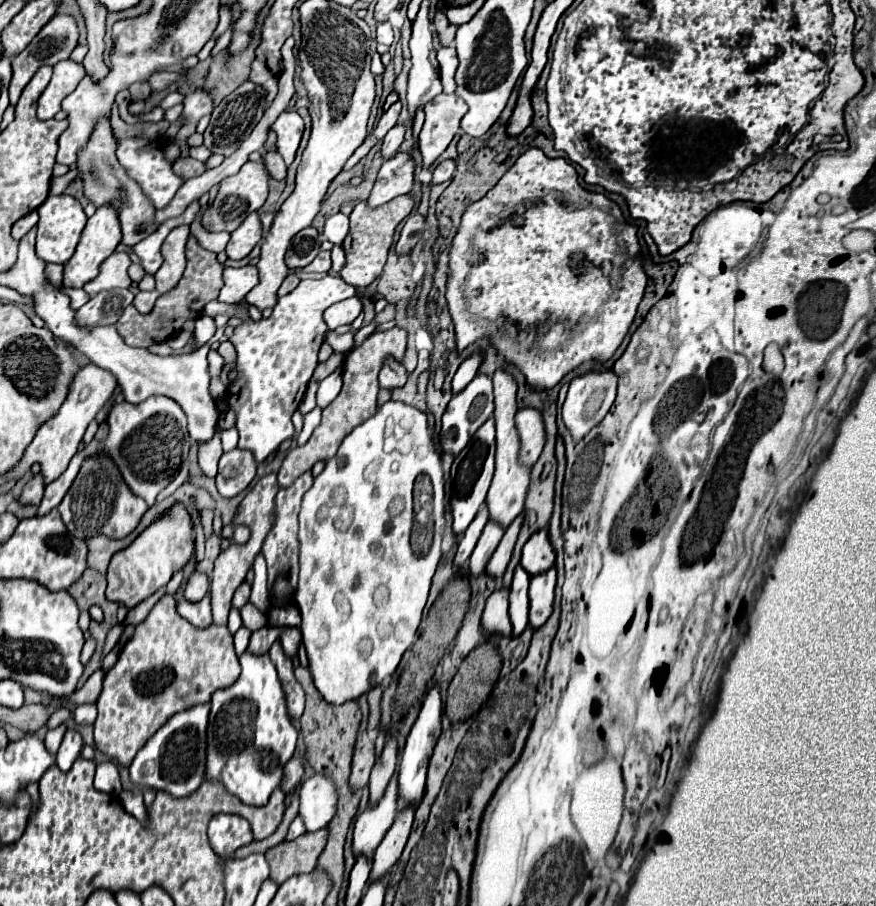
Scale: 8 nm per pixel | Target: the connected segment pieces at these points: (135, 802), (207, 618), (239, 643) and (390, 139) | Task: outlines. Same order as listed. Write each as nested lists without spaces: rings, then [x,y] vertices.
[[[122,791],[120,793],[120,801],[122,801],[122,807],[134,815],[138,821],[146,819],[146,807],[144,807],[144,801],[142,801],[142,793],[138,791]]]
[[[178,599],[178,613],[198,629],[212,625],[210,599],[202,599],[202,603],[186,603],[184,599]]]
[[[240,627],[236,633],[234,633],[234,643],[236,643],[236,653],[242,655],[250,643],[250,629],[246,627]]]
[[[398,123],[388,131],[388,135],[384,137],[384,143],[382,143],[384,159],[390,159],[390,155],[394,155],[394,151],[398,151],[400,143],[404,141],[404,131],[406,131],[404,123]]]

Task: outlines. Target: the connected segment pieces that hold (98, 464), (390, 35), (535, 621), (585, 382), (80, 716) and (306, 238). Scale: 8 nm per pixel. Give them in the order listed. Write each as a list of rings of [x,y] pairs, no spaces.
[[[94,457],[86,459],[76,481],[66,493],[66,499],[62,499],[58,505],[58,511],[70,535],[78,539],[90,539],[96,535],[106,535],[108,539],[124,539],[138,527],[140,519],[148,511],[148,505],[144,499],[138,499],[128,491],[126,483],[122,483],[118,467],[114,467],[110,459]]]
[[[384,21],[380,23],[376,29],[376,40],[378,43],[384,43],[384,45],[390,45],[394,41],[394,32],[390,21]]]
[[[556,569],[532,577],[530,581],[530,627],[542,627],[552,615],[554,605],[554,587],[556,587]]]
[[[612,369],[588,371],[586,375],[572,379],[566,403],[562,407],[562,417],[574,439],[582,439],[594,425],[598,425],[604,419],[604,415],[608,413],[608,409],[616,399],[616,385],[618,385],[618,375]]]
[[[86,703],[77,706],[73,718],[79,724],[93,724],[97,718],[95,703]]]
[[[308,227],[308,229],[300,231],[292,239],[292,247],[286,253],[286,265],[288,265],[288,269],[306,267],[320,253],[320,245],[318,245],[316,239],[318,239],[318,231],[314,227]]]

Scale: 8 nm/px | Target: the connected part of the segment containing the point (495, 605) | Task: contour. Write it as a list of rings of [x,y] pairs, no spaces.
[[[496,589],[488,601],[486,601],[486,609],[484,609],[484,617],[482,617],[482,629],[492,633],[492,635],[510,635],[512,633],[512,623],[510,623],[510,615],[508,615],[508,589]]]

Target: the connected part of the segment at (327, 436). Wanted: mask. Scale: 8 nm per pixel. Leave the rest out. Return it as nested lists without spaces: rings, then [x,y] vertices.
[[[396,325],[396,327],[386,329],[386,331],[374,331],[362,345],[354,347],[346,355],[344,365],[342,365],[342,391],[322,411],[322,423],[314,429],[308,443],[288,451],[284,463],[278,471],[280,487],[290,487],[300,475],[310,471],[316,461],[326,461],[326,459],[334,457],[338,447],[340,447],[340,441],[346,435],[350,435],[354,427],[358,427],[360,423],[364,423],[368,417],[372,417],[376,413],[376,397],[378,397],[378,389],[380,389],[378,387],[378,373],[380,373],[384,361],[390,357],[394,361],[402,363],[404,351],[406,351],[406,329]]]

